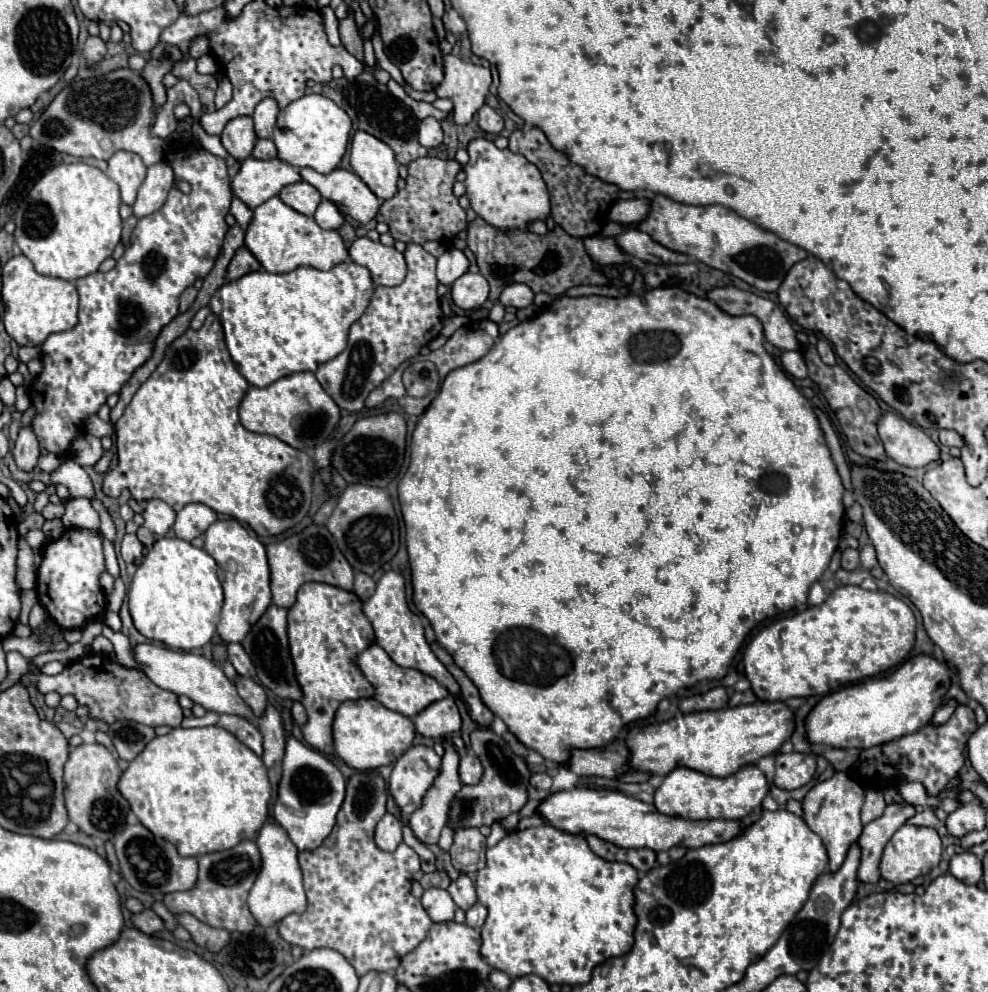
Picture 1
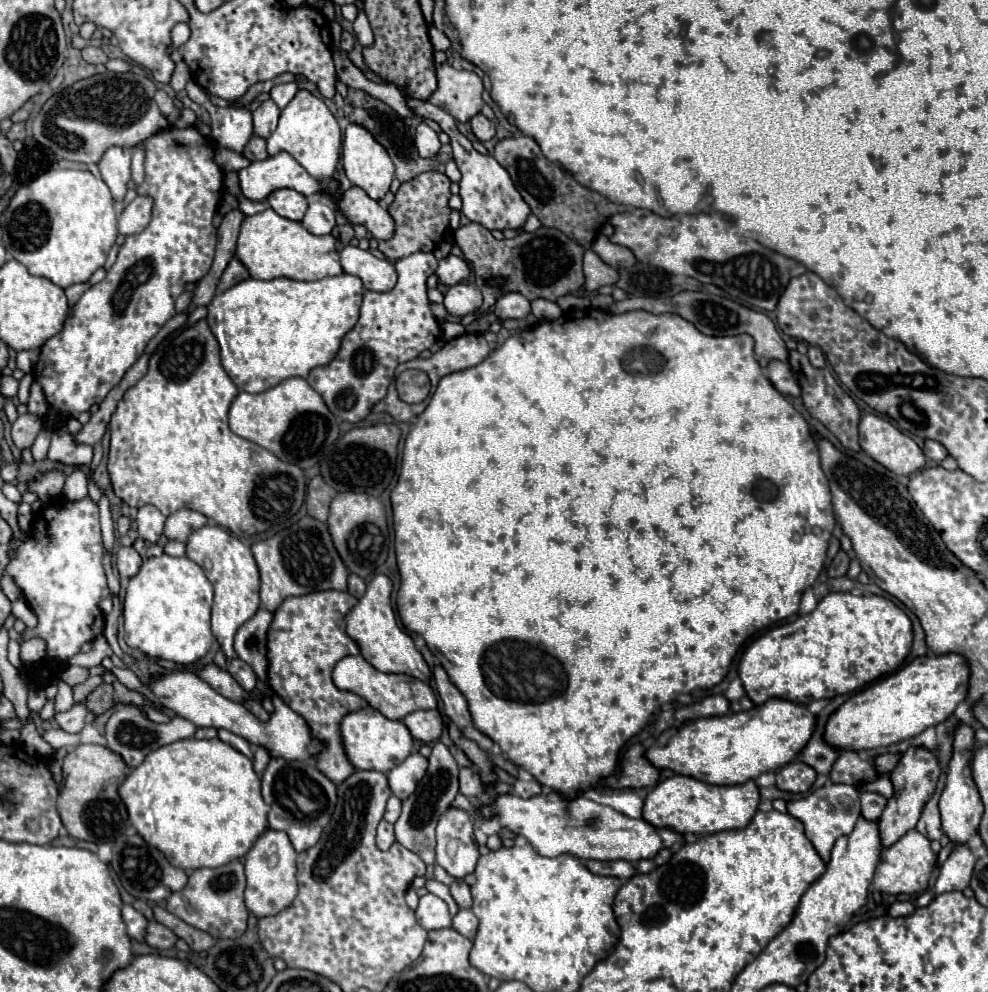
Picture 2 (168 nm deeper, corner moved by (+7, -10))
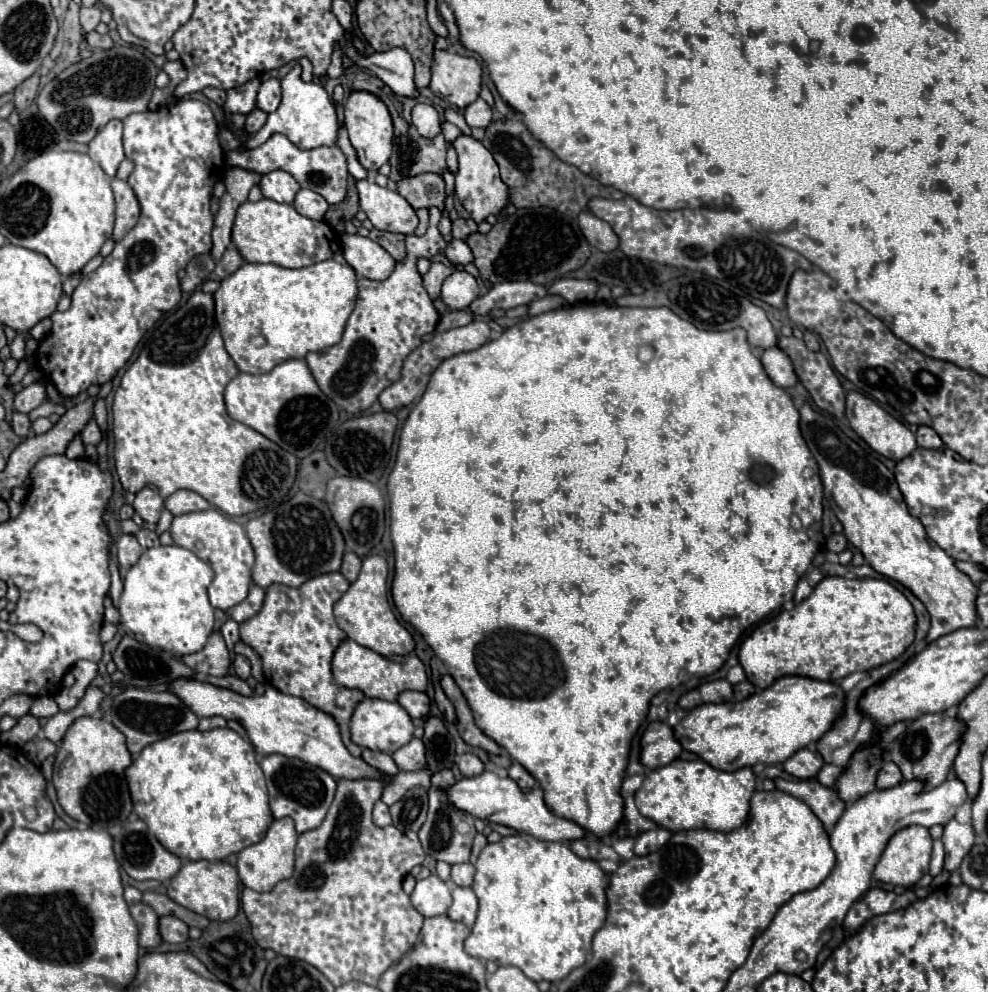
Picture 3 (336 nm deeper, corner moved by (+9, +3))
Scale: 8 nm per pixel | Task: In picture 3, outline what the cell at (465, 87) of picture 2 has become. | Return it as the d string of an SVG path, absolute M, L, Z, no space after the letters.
M448 50L434 52L430 90L452 106L466 108L480 94L482 68L474 58L464 58Z

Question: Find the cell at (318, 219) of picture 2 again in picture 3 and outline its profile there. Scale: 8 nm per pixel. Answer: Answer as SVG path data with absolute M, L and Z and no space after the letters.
M300 190L294 200L294 208L312 220L324 220L324 214L328 210L328 202L324 196L318 196L312 190Z

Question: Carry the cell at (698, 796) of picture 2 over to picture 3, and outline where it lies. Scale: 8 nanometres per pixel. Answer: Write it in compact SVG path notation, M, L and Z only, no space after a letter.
M674 760L660 766L644 778L642 788L636 792L636 808L644 818L654 820L658 826L680 832L692 828L708 828L730 832L744 824L750 812L750 798L754 794L756 776L752 768L736 772L722 772L702 760Z

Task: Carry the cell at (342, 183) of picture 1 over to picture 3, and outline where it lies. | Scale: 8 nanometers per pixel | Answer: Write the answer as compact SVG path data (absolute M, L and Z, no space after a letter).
M358 180L356 188L360 196L360 210L366 212L374 228L386 232L414 234L418 216L398 192L380 188L372 180Z

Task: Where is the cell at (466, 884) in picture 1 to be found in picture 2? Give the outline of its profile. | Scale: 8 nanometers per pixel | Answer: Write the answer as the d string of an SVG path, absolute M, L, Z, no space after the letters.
M456 879L456 881L450 885L450 893L452 893L452 897L456 899L458 907L462 907L462 909L470 909L470 907L472 907L470 885L468 885L464 879Z

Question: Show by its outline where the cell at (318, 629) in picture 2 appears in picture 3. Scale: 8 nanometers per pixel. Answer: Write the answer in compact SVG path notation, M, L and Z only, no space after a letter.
M340 572L310 578L298 588L272 584L266 590L262 610L254 618L240 624L240 638L260 654L264 676L274 688L284 694L298 696L314 708L334 716L340 726L342 742L348 752L358 758L362 748L350 740L348 720L354 706L364 698L364 692L338 686L330 672L330 658L346 640L346 632L342 632L334 620L332 606L346 592L346 588L350 588L350 584Z

